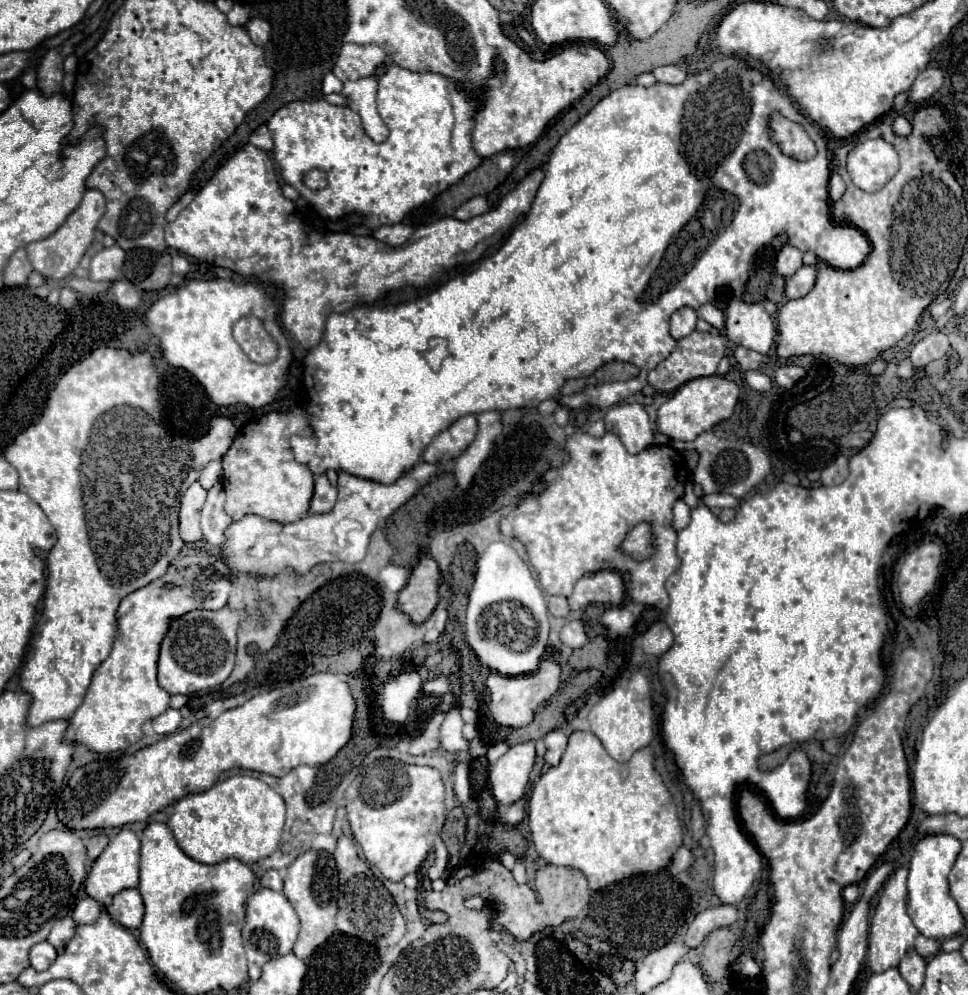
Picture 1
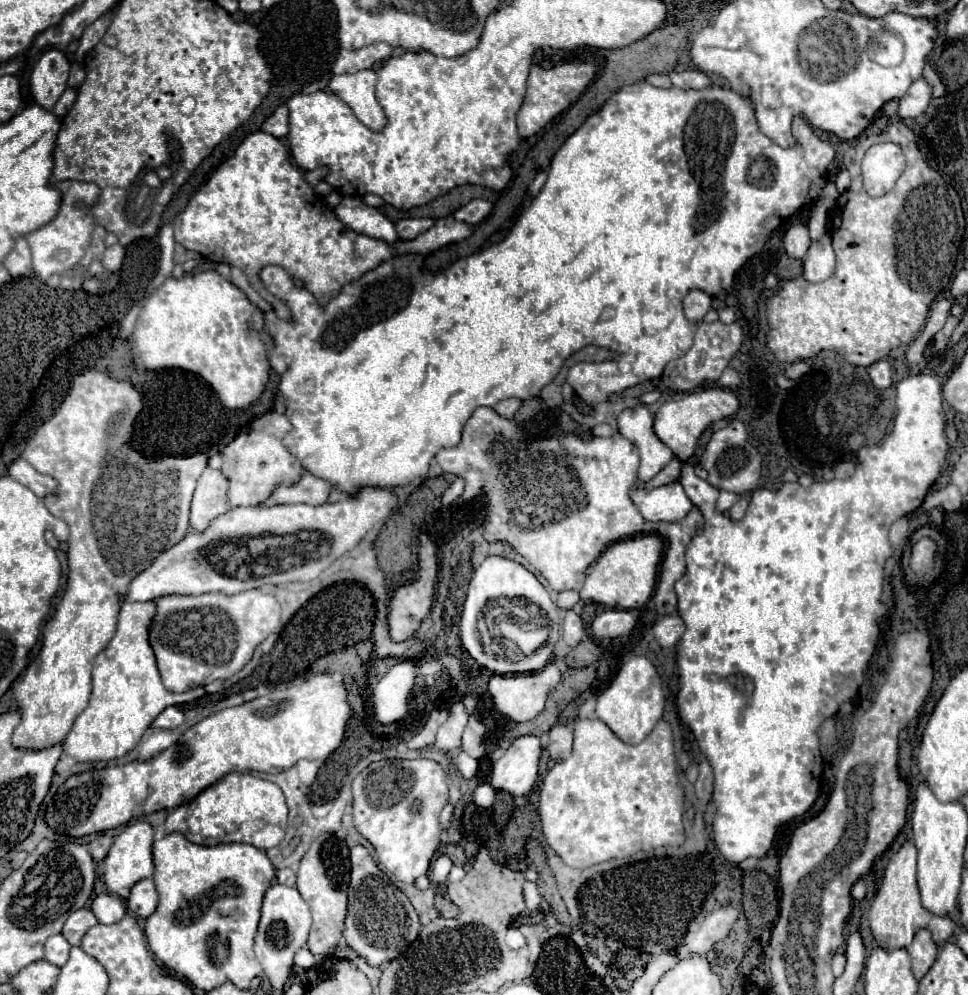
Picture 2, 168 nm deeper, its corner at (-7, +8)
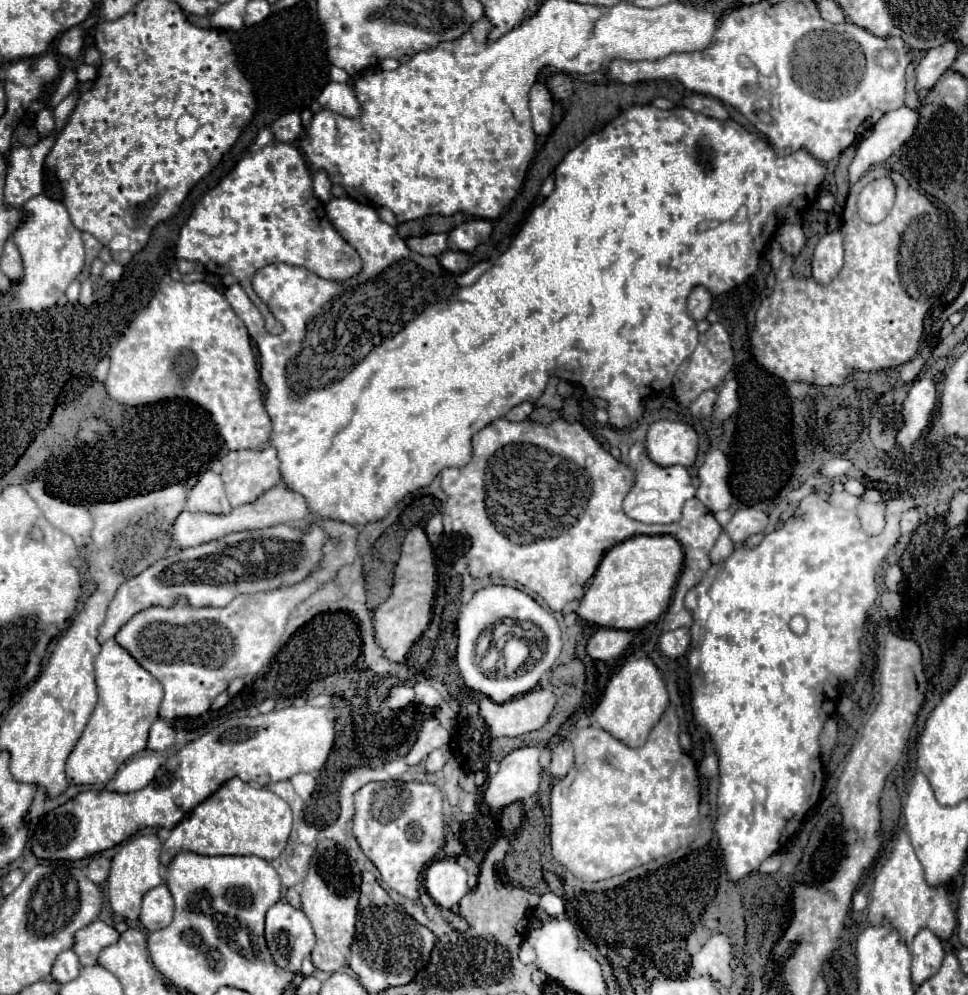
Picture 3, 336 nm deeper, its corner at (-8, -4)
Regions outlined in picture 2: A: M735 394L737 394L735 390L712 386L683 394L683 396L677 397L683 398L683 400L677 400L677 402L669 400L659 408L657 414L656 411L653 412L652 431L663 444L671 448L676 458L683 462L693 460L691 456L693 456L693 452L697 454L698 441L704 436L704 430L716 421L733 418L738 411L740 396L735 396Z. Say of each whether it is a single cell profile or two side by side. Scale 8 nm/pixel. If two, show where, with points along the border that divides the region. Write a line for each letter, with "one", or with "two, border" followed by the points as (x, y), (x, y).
A: one

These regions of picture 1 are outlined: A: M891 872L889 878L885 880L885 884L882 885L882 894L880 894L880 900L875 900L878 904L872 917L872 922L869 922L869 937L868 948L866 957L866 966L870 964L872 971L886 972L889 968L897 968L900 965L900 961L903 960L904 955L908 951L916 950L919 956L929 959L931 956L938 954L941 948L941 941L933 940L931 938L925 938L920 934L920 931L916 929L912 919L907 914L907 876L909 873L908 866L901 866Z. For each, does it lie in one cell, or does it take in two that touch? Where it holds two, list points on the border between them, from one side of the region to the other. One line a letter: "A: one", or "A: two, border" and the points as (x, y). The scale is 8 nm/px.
A: one

